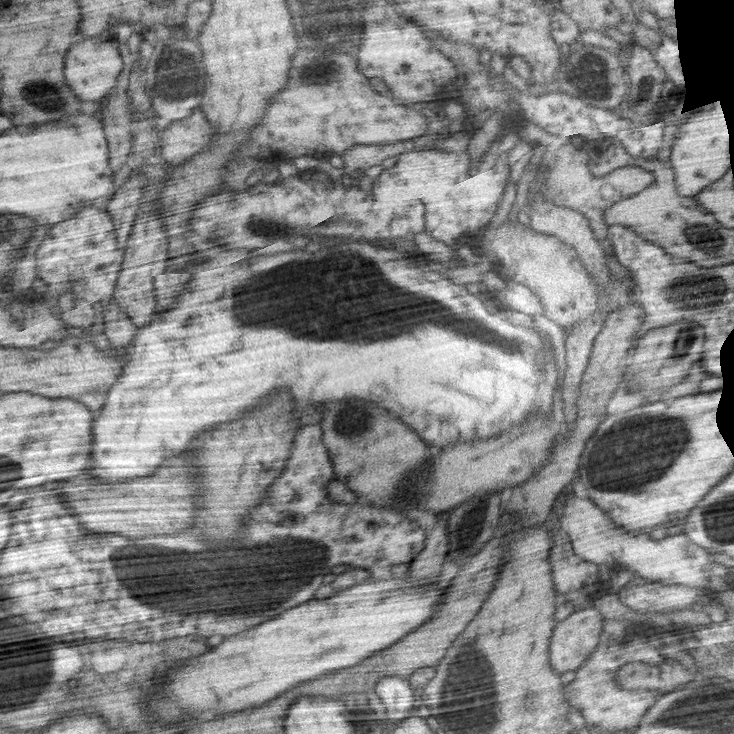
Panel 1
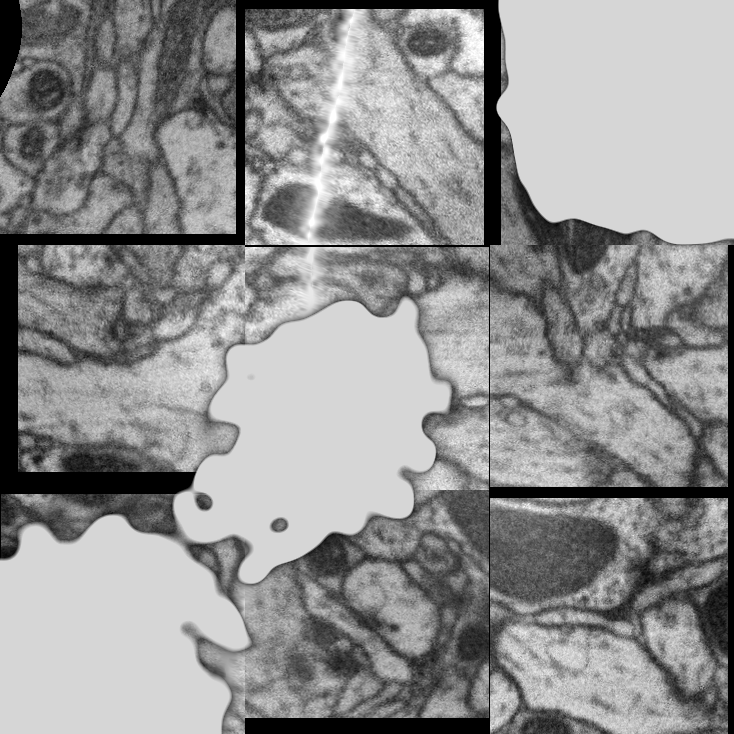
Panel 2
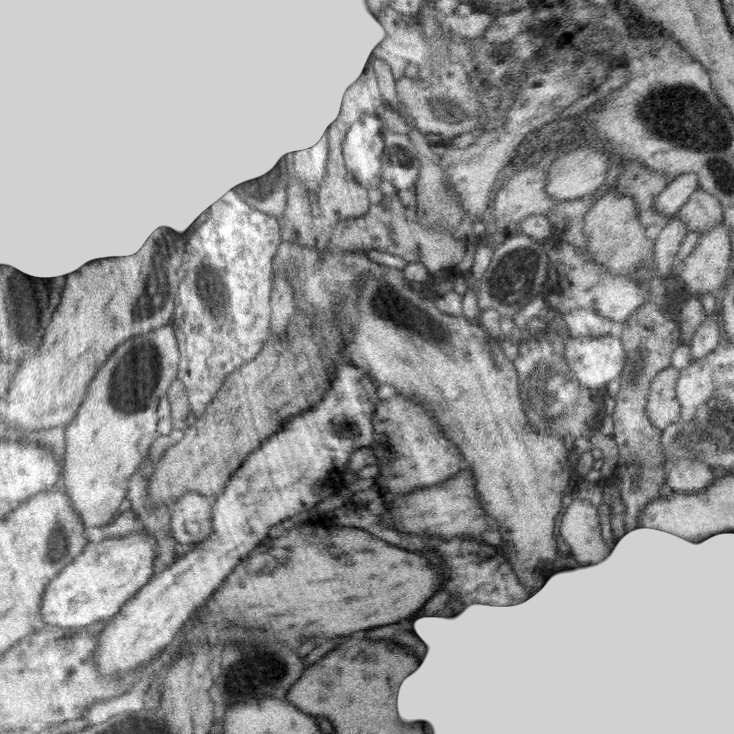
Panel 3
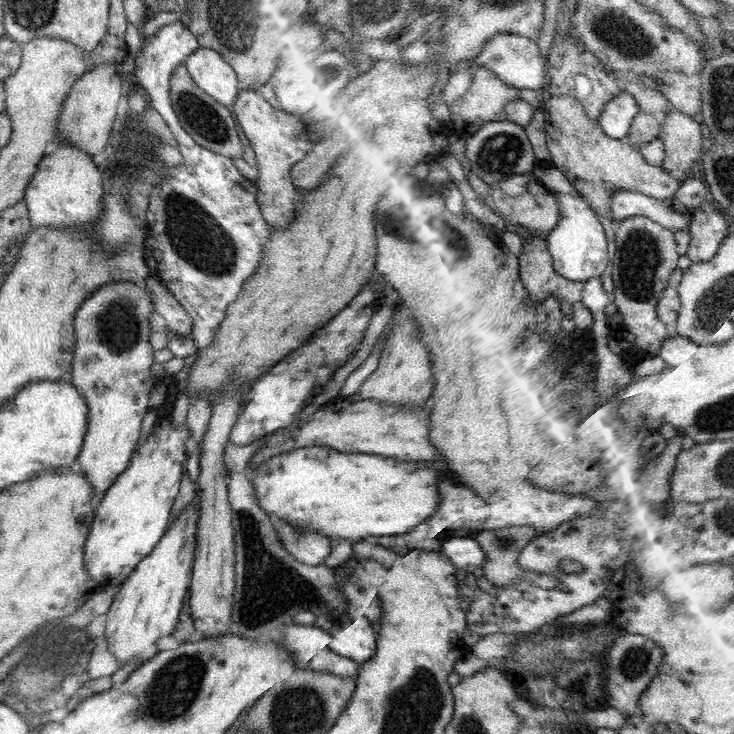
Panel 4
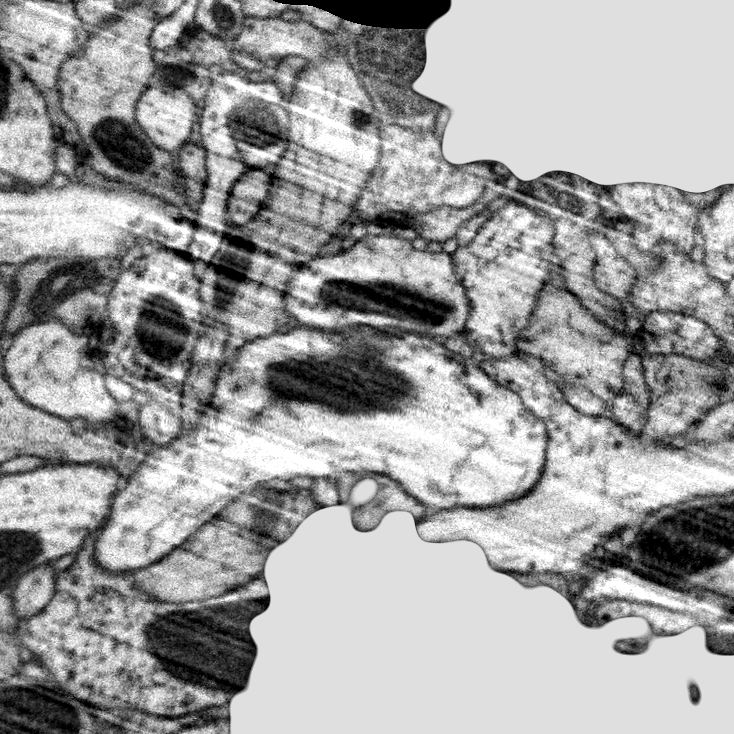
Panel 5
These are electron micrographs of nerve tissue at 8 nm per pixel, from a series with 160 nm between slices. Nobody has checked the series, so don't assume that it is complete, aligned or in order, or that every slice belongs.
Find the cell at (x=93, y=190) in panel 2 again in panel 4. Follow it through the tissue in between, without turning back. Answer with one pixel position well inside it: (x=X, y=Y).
(x=672, y=214)

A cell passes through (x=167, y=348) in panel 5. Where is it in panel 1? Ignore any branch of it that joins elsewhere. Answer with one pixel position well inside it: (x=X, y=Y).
(x=81, y=254)

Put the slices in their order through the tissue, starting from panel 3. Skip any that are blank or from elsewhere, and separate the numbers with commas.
3, 4, 2, 5, 1

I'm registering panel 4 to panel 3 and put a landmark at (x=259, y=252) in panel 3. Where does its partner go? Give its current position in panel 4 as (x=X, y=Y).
(x=237, y=195)

